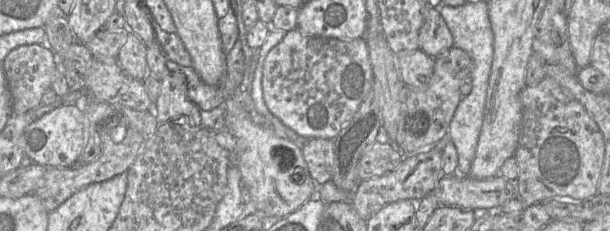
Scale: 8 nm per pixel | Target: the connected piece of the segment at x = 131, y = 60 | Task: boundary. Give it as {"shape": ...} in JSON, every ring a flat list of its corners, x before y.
{"shape":[[131,31,119,51,118,63,129,76,140,81,143,81,149,73,146,61,146,46]]}

